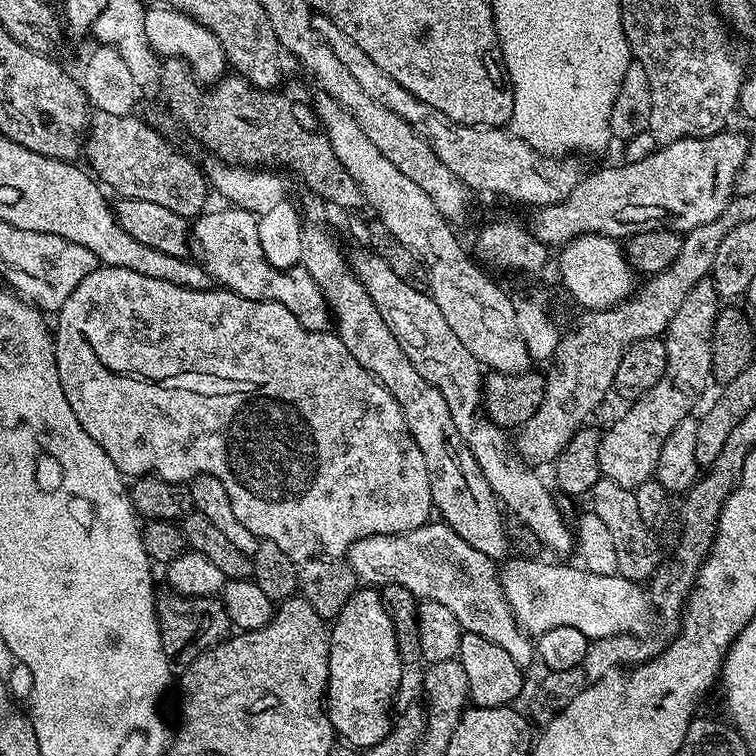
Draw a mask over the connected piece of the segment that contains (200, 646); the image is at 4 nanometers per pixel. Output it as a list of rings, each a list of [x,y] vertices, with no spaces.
[[[164,590],[156,598],[156,617],[162,638],[162,650],[173,669],[183,670],[215,644],[229,635],[230,625],[223,599],[216,596],[183,596]]]

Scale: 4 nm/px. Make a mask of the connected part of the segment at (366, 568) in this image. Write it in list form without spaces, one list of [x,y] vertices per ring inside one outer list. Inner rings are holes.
[[[429,522],[402,534],[362,538],[348,548],[346,561],[361,585],[397,584],[406,586],[420,600],[442,602],[458,618],[465,632],[482,634],[482,638],[502,646],[521,670],[534,660],[533,637],[518,626],[504,597],[497,565],[486,554],[474,550],[450,525]]]

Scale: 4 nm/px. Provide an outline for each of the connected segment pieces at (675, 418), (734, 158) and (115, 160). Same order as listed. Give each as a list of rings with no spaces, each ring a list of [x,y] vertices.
[[[711,279],[698,281],[690,290],[690,294],[686,294],[686,302],[682,302],[678,314],[674,314],[667,332],[662,337],[666,346],[666,374],[662,374],[662,378],[655,386],[650,386],[646,394],[631,401],[627,405],[628,412],[622,413],[608,429],[603,429],[598,446],[598,466],[603,479],[613,480],[618,482],[618,486],[626,486],[633,490],[639,489],[639,484],[653,479],[658,454],[662,454],[662,446],[666,446],[666,438],[670,438],[670,430],[674,430],[678,422],[687,420],[693,415],[692,407],[699,402],[700,395],[707,390],[712,380],[712,331],[716,313],[721,307],[721,297],[717,296]]]
[[[725,130],[712,136],[695,136],[684,138],[660,147],[650,158],[642,162],[617,163],[617,168],[600,168],[597,172],[589,171],[587,176],[574,186],[570,198],[545,208],[537,208],[531,214],[530,231],[543,244],[563,246],[579,236],[610,236],[620,242],[634,234],[646,230],[671,228],[673,232],[685,234],[696,226],[711,222],[732,201],[736,186],[736,176],[748,153],[749,137],[739,136],[736,132]]]
[[[100,111],[91,113],[83,151],[86,160],[88,156],[87,167],[105,189],[113,188],[117,197],[142,198],[146,202],[155,202],[185,218],[201,215],[209,207],[210,197],[205,169],[199,168],[186,153],[168,144],[166,137],[155,132],[146,121],[139,120],[137,116],[118,116]]]

